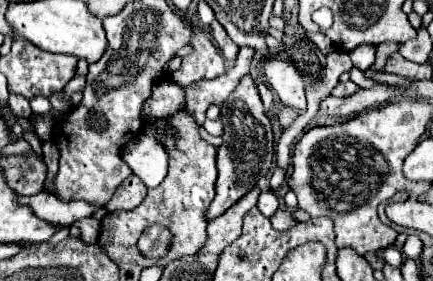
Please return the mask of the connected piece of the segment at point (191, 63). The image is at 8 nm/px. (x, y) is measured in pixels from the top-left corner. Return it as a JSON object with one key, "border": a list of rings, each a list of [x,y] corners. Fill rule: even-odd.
{"border":[[[184,17],[184,23],[188,23],[192,29],[192,37],[188,43],[192,47],[192,53],[182,57],[180,69],[172,73],[174,83],[178,83],[180,87],[186,87],[194,81],[216,79],[224,75],[226,73],[224,57],[214,47],[210,35],[200,25],[196,25],[190,17]]]}

